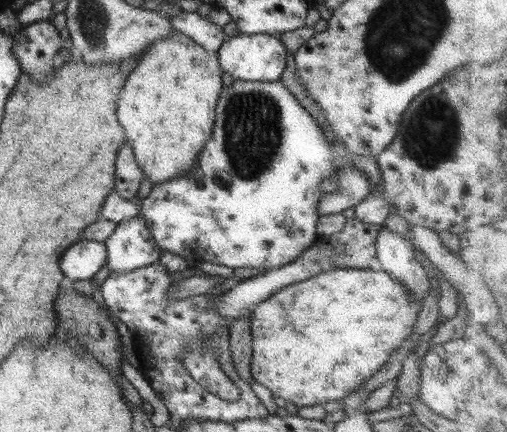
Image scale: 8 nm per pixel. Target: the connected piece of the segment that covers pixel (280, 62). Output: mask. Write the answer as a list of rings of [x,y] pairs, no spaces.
[[[243,32],[225,40],[216,53],[220,68],[224,73],[229,74],[233,79],[261,81],[261,83],[280,81],[289,57],[287,48],[282,44],[279,36],[249,35]]]

